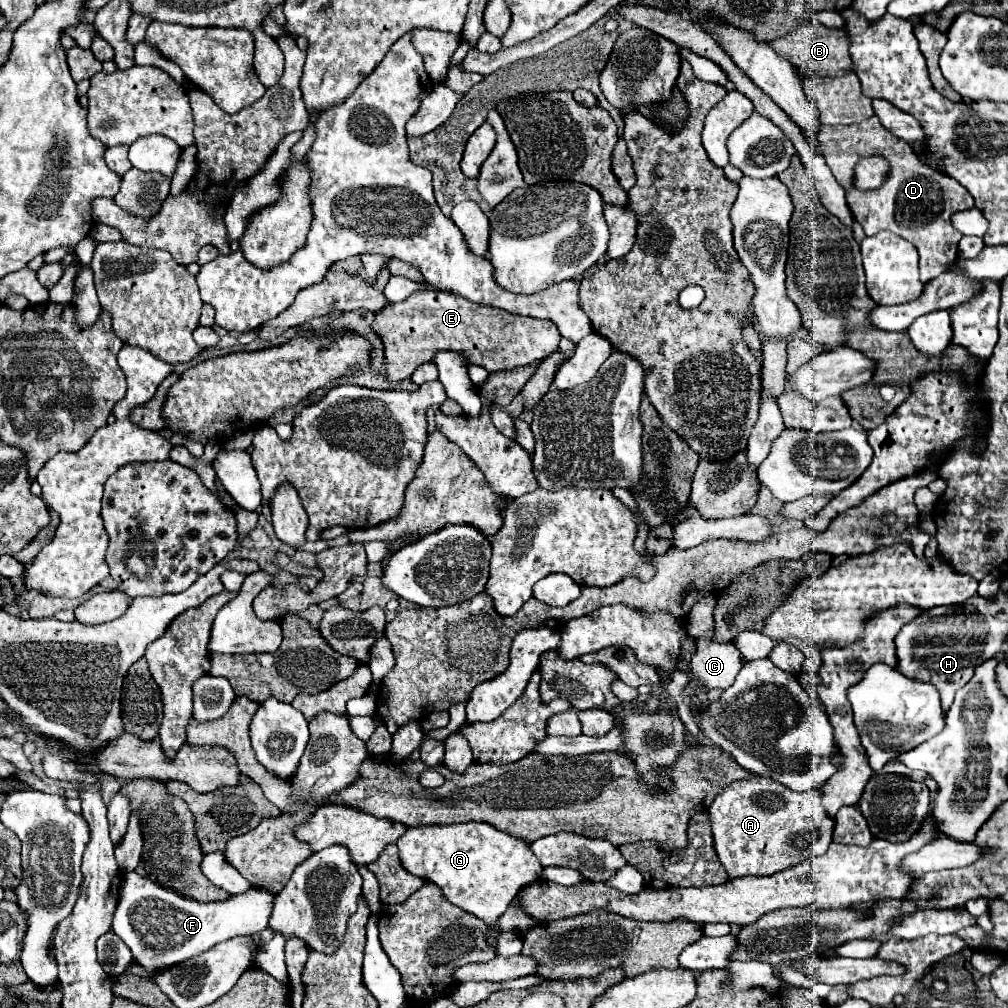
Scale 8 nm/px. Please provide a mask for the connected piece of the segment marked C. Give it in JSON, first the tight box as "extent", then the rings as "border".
{"extent":[683,638,741,694],"border":[[[697,638],[697,652],[693,654],[691,682],[683,688],[683,694],[693,694],[699,688],[705,692],[713,688],[727,688],[741,670],[741,654],[733,644],[717,644],[711,638]]]}

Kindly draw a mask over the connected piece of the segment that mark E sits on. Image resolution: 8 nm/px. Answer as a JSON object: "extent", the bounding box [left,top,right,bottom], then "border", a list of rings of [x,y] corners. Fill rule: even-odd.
{"extent":[373,288,561,380],"border":[[[431,288],[417,290],[407,300],[387,304],[383,310],[375,312],[373,328],[385,346],[389,380],[409,378],[419,364],[433,360],[433,354],[443,348],[463,350],[487,372],[497,372],[543,360],[557,350],[561,340],[557,326],[549,320],[523,318],[501,308],[473,304],[457,294]],[[485,354],[489,354],[489,362],[481,362]]]}

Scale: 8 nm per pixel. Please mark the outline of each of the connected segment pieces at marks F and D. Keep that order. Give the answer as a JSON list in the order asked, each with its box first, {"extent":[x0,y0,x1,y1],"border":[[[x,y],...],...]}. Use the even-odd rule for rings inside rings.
[{"extent":[111,872,275,972],"border":[[[137,872],[123,874],[119,902],[111,930],[131,948],[133,960],[149,972],[185,962],[211,946],[233,936],[251,936],[269,928],[275,894],[271,890],[249,888],[245,894],[229,896],[221,902],[197,902],[167,890]]]},{"extent":[819,116,975,284],"border":[[[877,116],[849,126],[821,126],[819,140],[827,166],[831,168],[837,182],[847,190],[849,206],[867,236],[887,230],[909,240],[919,252],[919,272],[923,284],[937,274],[943,274],[947,266],[957,260],[957,244],[963,234],[951,226],[949,218],[957,210],[967,210],[975,206],[969,190],[965,190],[957,180],[949,178],[947,174],[921,164],[915,152],[901,138],[885,130]],[[869,154],[885,156],[891,164],[891,174],[881,188],[861,192],[851,188],[853,166],[859,162],[859,158]]]}]

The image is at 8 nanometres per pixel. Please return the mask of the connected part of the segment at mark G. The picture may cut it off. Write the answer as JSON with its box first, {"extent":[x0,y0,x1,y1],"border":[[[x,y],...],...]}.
{"extent":[397,822,543,926],"border":[[[485,822],[407,828],[397,840],[397,848],[407,872],[437,884],[449,902],[479,916],[489,926],[507,910],[521,886],[539,880],[543,870],[527,842]]]}

